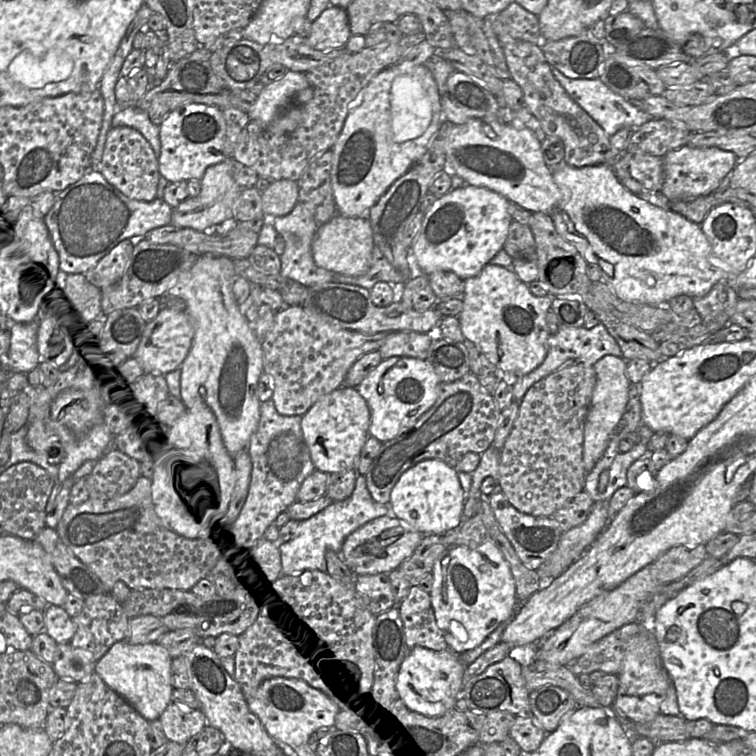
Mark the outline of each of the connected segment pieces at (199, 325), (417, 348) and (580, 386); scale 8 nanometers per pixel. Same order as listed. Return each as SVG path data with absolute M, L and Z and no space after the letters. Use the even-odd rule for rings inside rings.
M202 255L193 265L181 273L167 290L167 295L183 299L194 327L194 336L190 350L179 367L181 401L186 408L197 402L204 402L214 414L223 444L230 456L246 450L260 418L260 404L257 394L257 382L263 372L263 350L261 341L254 335L251 324L239 309L232 285L235 274L232 259L225 256Z
M390 332L378 349L382 359L405 356L426 359L432 337L426 333Z
M575 364L563 367L534 383L525 393L505 443L500 451L498 485L519 512L534 517L551 517L584 489L584 424L596 373L593 366Z

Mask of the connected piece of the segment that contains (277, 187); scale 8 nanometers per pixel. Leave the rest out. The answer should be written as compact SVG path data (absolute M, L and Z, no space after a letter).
M293 180L272 181L262 192L261 200L265 218L285 216L293 210L299 200L297 182Z

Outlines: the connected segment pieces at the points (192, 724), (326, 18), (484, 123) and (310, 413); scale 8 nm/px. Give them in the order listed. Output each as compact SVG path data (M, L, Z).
M173 701L162 712L159 720L167 740L181 745L185 745L207 724L200 709L183 707Z
M330 5L312 22L308 41L317 50L344 48L353 34L346 10Z
M498 117L470 119L463 124L453 124L448 129L444 142L446 153L444 171L450 176L456 173L467 185L497 192L532 213L550 214L560 204L562 193L554 181L551 167L544 161L541 145L542 143L528 129L505 124Z
M341 386L320 397L302 416L301 430L316 470L331 474L356 470L356 464L369 435L371 412L354 387Z

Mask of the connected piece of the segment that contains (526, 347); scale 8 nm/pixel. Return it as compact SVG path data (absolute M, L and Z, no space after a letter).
M490 263L486 264L478 275L464 279L463 282L463 307L457 318L465 339L473 342L503 374L522 376L538 367L546 356L547 338L550 334L545 318L553 297L549 294L543 297L534 296L513 270Z

